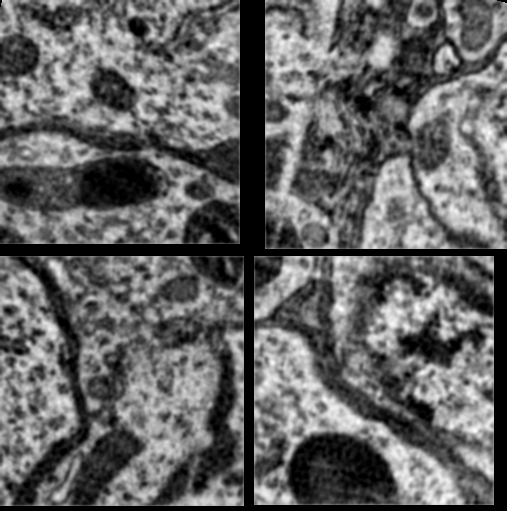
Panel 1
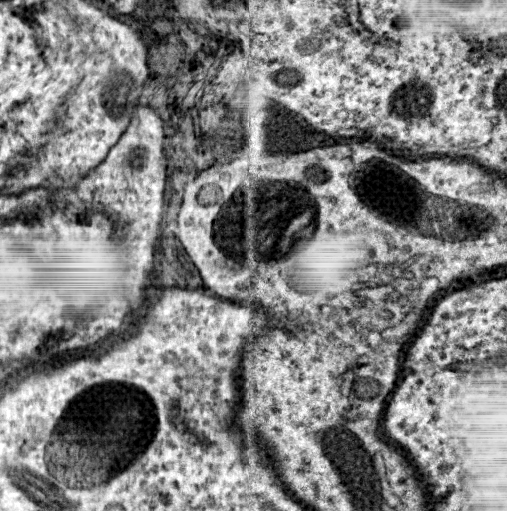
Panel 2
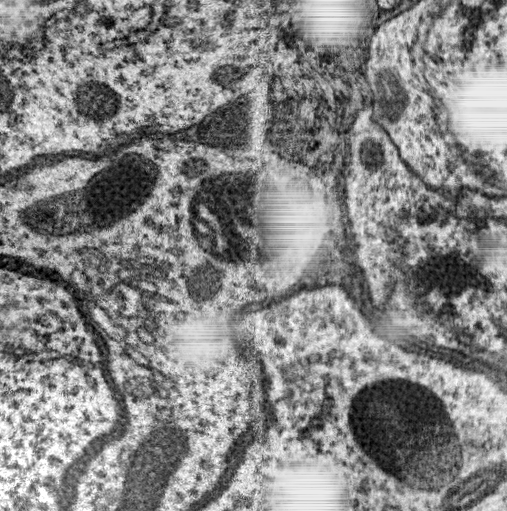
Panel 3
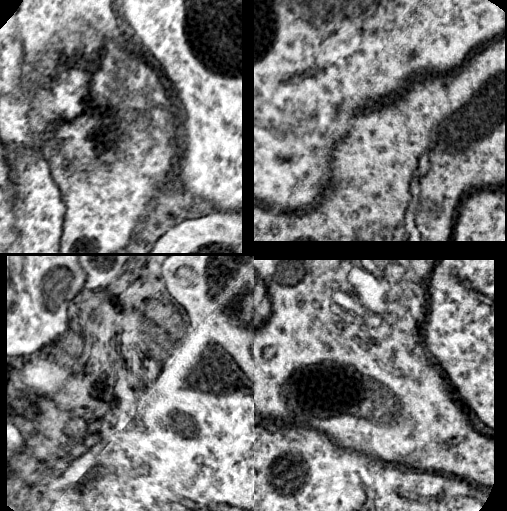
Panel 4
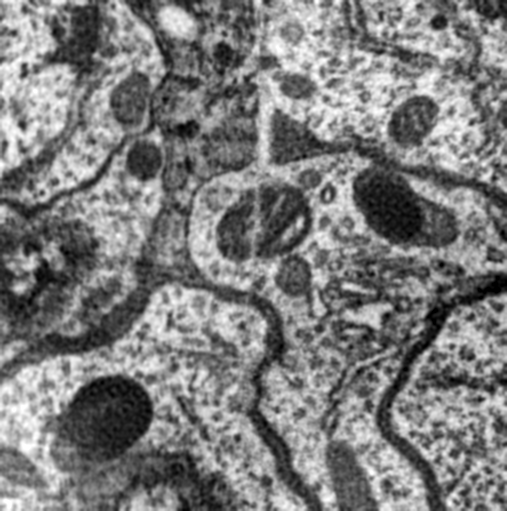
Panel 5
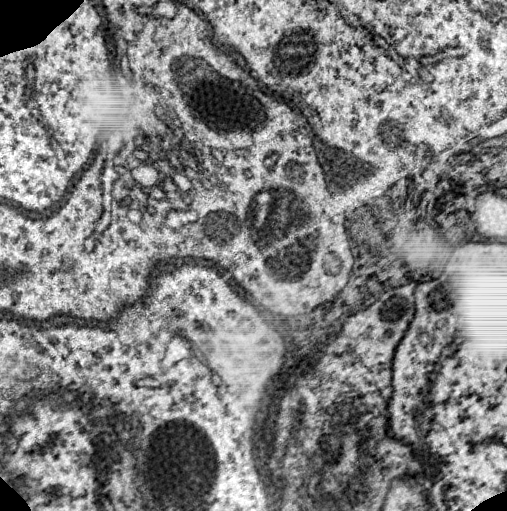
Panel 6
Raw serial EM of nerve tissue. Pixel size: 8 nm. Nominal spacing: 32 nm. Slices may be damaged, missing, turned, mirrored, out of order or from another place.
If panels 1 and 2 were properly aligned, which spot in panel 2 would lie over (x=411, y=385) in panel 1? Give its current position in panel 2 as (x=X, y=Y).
(x=64, y=317)

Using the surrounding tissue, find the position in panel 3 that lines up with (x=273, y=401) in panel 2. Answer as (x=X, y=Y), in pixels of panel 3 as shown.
(x=235, y=402)

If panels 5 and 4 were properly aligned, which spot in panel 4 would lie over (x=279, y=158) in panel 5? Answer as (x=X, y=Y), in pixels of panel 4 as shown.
(x=216, y=346)

